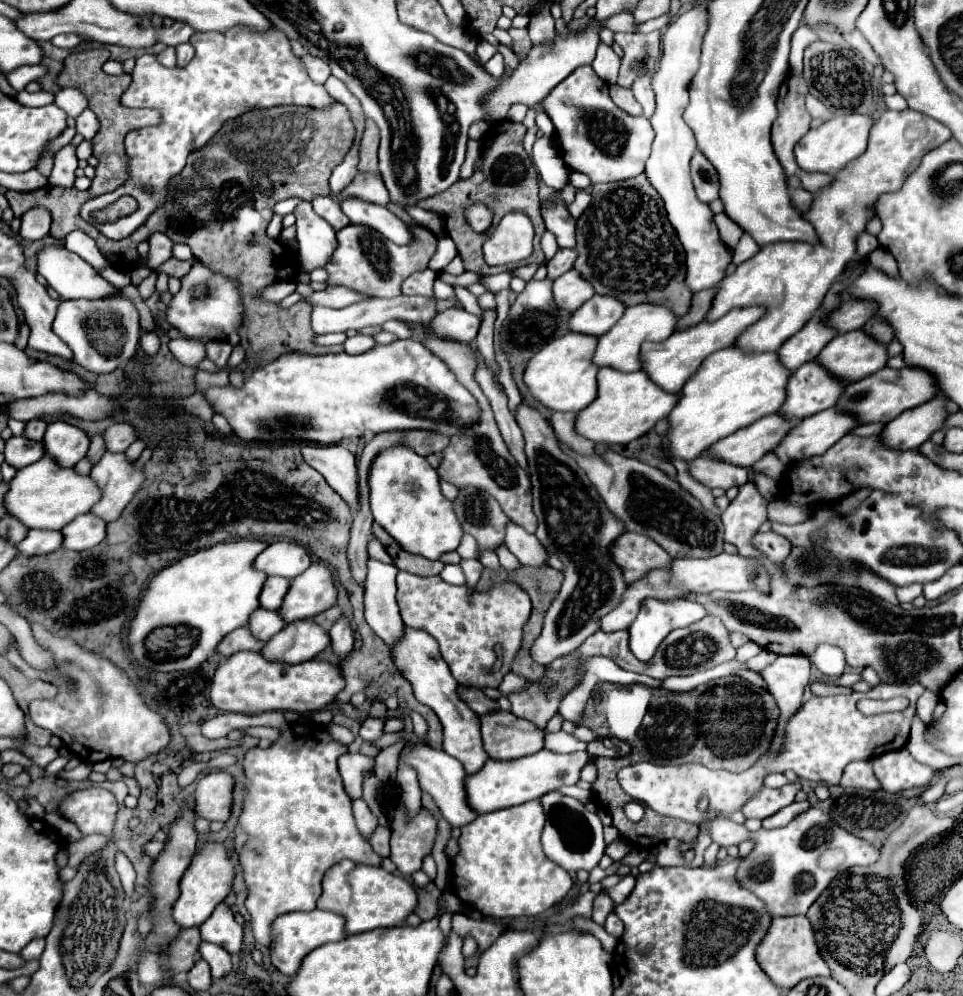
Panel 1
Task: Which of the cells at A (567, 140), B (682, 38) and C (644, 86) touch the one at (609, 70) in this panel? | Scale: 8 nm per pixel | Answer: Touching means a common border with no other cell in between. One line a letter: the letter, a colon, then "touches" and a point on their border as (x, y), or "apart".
A: touches (599, 76)
B: apart
C: apart

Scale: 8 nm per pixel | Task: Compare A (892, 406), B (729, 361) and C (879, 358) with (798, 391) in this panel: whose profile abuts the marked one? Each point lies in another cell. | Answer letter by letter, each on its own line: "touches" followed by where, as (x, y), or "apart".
A: touches (841, 395)
B: touches (786, 391)
C: touches (830, 371)

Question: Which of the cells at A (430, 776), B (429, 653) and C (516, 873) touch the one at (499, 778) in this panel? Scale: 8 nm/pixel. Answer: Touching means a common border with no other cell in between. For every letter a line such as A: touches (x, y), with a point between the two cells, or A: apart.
A: touches (467, 798)
B: touches (479, 770)
C: touches (509, 807)

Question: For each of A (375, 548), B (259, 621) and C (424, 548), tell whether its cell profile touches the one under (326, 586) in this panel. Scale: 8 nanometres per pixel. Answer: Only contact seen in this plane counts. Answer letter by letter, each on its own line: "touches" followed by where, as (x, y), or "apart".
A: apart
B: touches (282, 616)
C: apart

